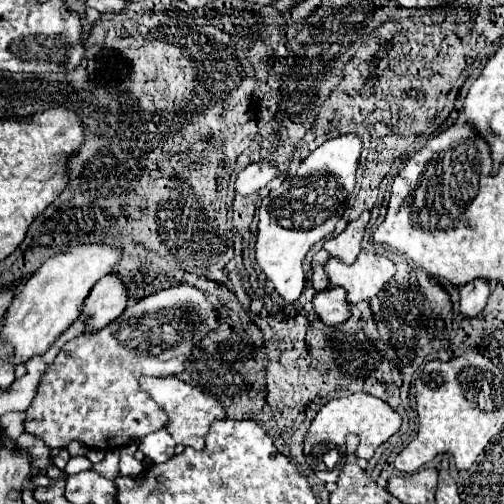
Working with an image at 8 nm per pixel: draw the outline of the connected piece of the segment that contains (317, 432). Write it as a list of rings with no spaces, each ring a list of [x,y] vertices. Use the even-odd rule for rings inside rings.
[[[352,393],[348,397],[342,397],[342,399],[334,399],[334,401],[328,401],[320,411],[318,415],[314,417],[306,437],[304,437],[304,457],[306,457],[306,463],[310,465],[310,469],[316,473],[316,477],[324,483],[332,483],[336,481],[338,473],[328,471],[322,457],[324,453],[328,453],[330,449],[340,449],[344,447],[344,437],[346,433],[356,433],[360,437],[360,443],[358,443],[358,455],[364,457],[364,459],[370,459],[376,451],[378,445],[382,445],[384,441],[388,441],[388,437],[392,437],[398,429],[400,429],[400,415],[388,405],[384,403],[382,399],[374,397],[374,395],[368,395],[368,393]]]

